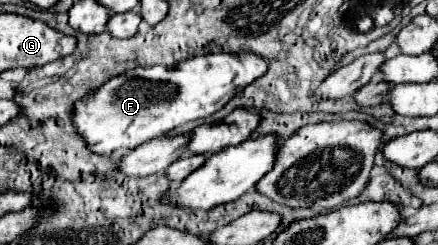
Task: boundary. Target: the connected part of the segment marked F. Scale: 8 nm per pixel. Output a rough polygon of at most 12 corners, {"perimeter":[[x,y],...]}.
{"perimeter":[[254,52],[132,68],[74,104],[94,154],[212,116],[262,76]]}

